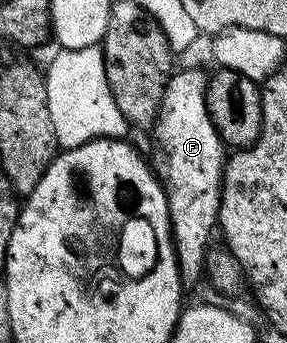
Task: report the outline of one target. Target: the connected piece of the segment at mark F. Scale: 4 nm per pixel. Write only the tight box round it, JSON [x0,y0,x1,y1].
[152,69,228,283]

